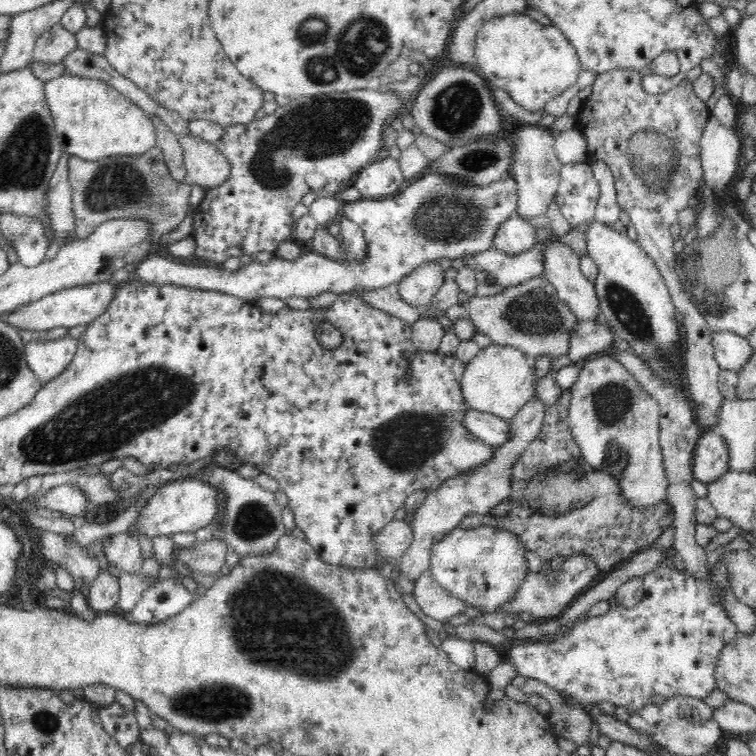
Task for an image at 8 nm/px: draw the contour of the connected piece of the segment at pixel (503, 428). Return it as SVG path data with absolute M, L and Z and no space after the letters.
M469 409L463 419L466 429L480 441L492 446L502 446L510 438L508 421L486 411Z

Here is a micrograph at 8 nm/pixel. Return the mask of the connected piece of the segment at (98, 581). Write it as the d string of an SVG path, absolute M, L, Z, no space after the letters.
M100 572L83 590L86 602L92 611L104 614L109 610L116 610L119 601L119 584L118 579L110 572Z

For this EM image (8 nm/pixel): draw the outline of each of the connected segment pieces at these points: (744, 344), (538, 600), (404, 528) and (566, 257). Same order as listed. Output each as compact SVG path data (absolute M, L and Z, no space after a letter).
M730 331L712 332L714 358L722 370L738 372L754 350L747 338L742 338Z
M572 553L567 557L556 555L543 561L539 572L526 573L524 582L516 591L515 597L506 604L507 611L528 614L532 618L532 623L542 623L560 617L572 600L590 588L604 574L599 570L594 559L584 553Z
M394 519L374 536L374 547L387 562L397 563L413 541L413 530L404 520Z
M536 228L536 245L542 245L544 261L542 262L543 276L552 284L556 290L556 296L569 308L569 311L580 321L594 320L601 313L600 303L596 296L595 284L589 282L580 268L580 258L574 251L564 243L557 240L557 235L551 228Z

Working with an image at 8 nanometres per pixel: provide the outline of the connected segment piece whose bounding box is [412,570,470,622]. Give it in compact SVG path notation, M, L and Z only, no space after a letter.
M426 570L414 580L412 596L424 614L437 621L448 622L458 614L470 612L462 599L442 588Z

